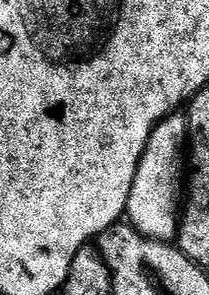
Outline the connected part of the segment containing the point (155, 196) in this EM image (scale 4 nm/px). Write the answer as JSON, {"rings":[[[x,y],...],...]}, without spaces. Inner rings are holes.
{"rings":[[[174,114],[157,123],[143,150],[143,158],[139,162],[131,190],[127,220],[152,240],[173,242],[177,239],[179,209],[183,204],[183,161],[187,156],[188,134],[188,119],[184,115]]]}

